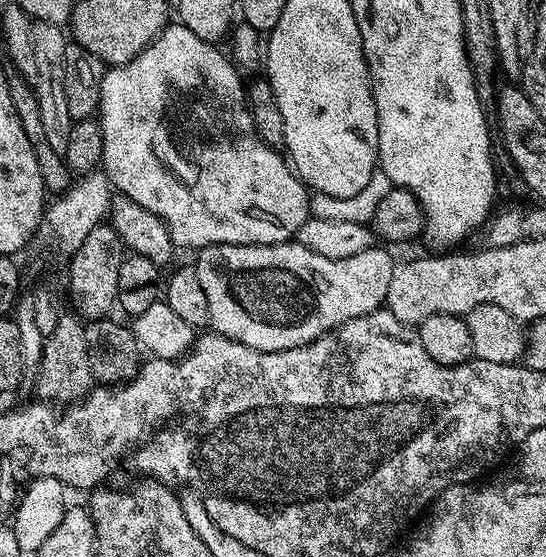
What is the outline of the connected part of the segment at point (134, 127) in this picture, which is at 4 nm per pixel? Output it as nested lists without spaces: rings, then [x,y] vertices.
[[[169,23],[137,57],[130,59],[130,63],[111,66],[102,79],[98,120],[102,127],[103,172],[119,192],[134,199],[134,203],[146,207],[146,211],[154,211],[154,215],[166,223],[173,246],[180,248],[181,245],[184,249],[199,251],[205,245],[283,245],[291,242],[302,223],[309,219],[310,190],[296,176],[296,170],[291,164],[256,134],[252,111],[246,100],[246,85],[243,80],[240,82],[240,77],[241,70],[233,64],[225,50],[223,53],[213,42],[198,39],[198,35],[194,35],[194,31],[185,25]]]

